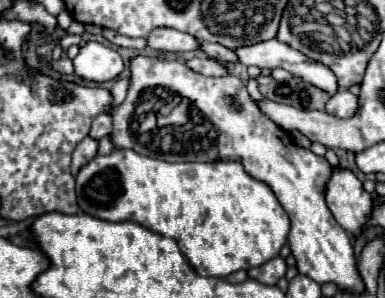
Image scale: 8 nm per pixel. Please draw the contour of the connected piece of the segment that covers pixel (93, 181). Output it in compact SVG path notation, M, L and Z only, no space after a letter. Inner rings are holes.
M119 149L91 159L77 173L75 191L81 211L105 221L133 221L159 235L171 237L197 271L205 271L213 277L227 277L239 269L247 271L267 263L279 255L289 235L289 215L279 205L271 187L259 179L253 179L239 161L167 163L139 155L131 149Z

